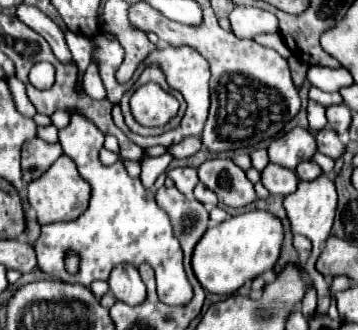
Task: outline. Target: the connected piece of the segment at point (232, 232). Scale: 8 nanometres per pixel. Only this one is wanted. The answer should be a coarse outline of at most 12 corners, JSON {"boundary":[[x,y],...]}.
{"boundary":[[249,211],[211,227],[193,271],[233,295],[275,267],[283,223]]}

